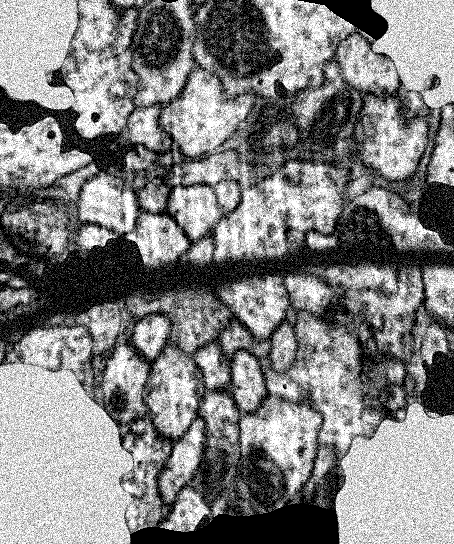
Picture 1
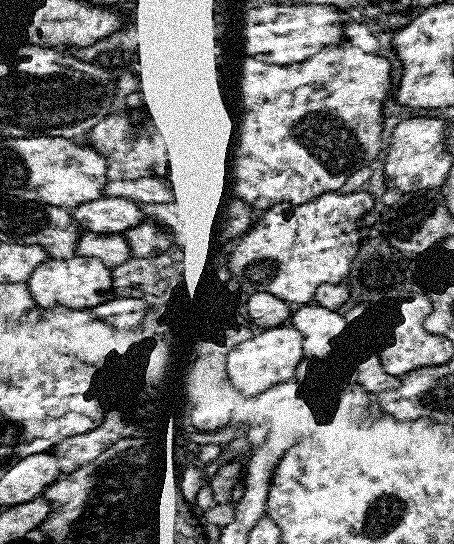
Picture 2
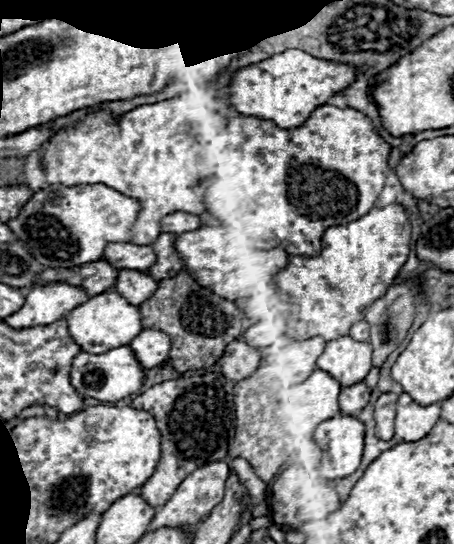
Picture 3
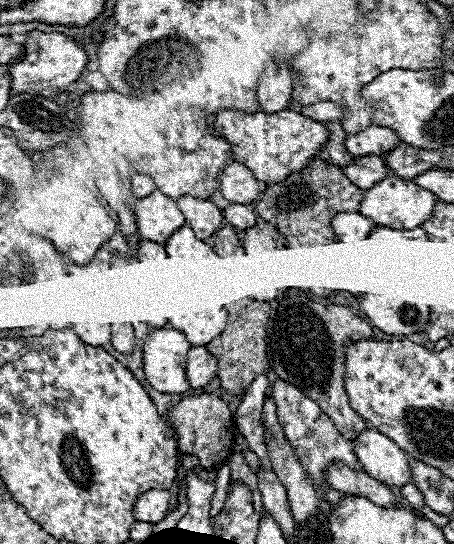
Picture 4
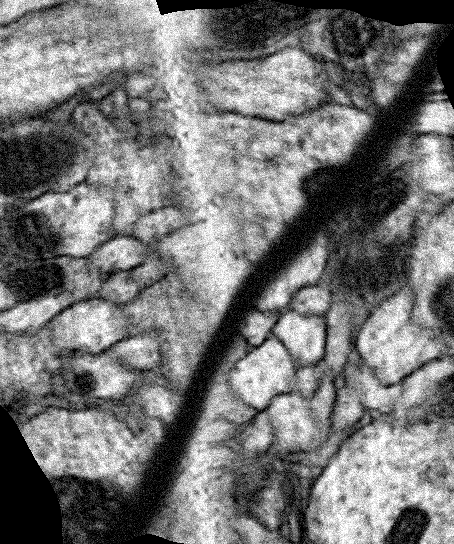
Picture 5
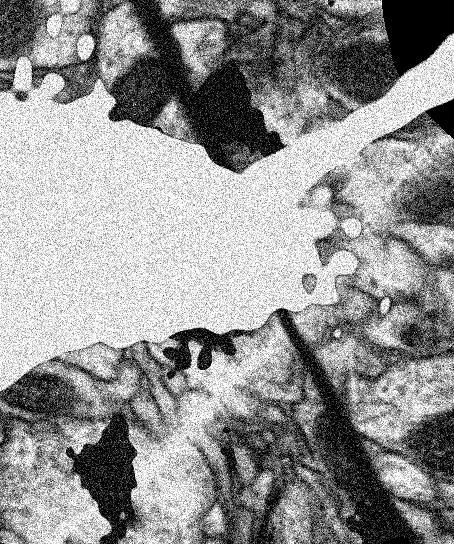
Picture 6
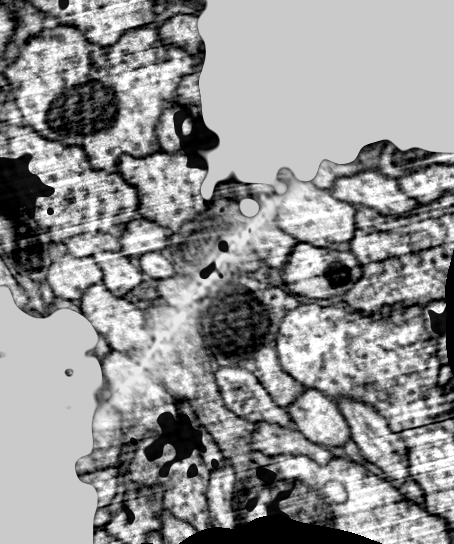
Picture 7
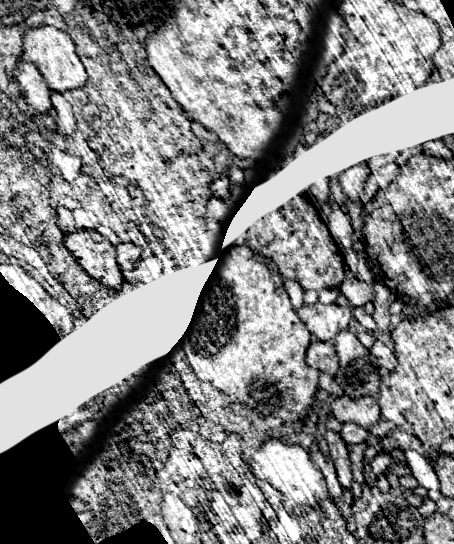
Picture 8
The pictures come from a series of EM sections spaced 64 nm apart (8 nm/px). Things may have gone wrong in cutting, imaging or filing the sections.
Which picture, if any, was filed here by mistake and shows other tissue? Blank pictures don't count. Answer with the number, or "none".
8

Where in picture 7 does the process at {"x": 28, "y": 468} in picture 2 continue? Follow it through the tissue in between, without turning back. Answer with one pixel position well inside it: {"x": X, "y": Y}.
{"x": 316, "y": 417}

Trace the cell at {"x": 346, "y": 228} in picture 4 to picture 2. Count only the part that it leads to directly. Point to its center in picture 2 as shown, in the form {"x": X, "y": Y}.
{"x": 125, "y": 314}

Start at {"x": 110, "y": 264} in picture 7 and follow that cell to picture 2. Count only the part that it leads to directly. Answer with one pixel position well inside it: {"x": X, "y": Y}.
{"x": 267, "y": 311}

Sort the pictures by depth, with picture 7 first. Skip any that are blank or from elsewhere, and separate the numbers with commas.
7, 3, 4, 1, 5, 6, 2

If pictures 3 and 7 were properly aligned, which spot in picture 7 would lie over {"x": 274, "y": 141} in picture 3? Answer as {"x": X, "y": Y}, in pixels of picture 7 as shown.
{"x": 125, "y": 55}

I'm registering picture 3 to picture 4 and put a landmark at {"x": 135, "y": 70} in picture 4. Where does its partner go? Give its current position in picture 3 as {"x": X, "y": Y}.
{"x": 347, "y": 194}

